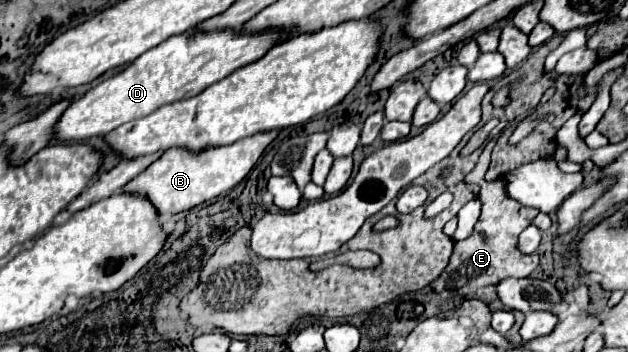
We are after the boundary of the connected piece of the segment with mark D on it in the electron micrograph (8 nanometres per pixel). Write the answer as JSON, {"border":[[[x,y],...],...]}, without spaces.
{"border":[[[279,27],[247,31],[219,29],[219,31],[185,31],[173,35],[165,45],[157,45],[121,73],[109,77],[97,87],[89,89],[83,97],[75,99],[67,113],[57,123],[57,141],[85,141],[95,135],[107,135],[123,123],[141,119],[161,105],[175,103],[199,95],[209,85],[225,79],[235,69],[261,59],[269,49],[279,45],[285,35]]]}

